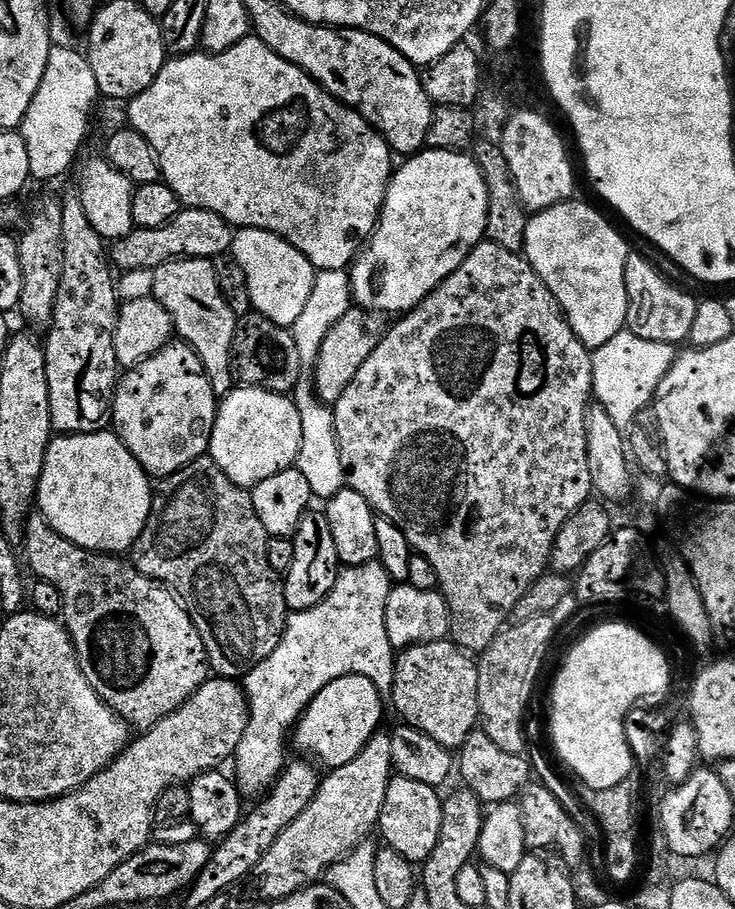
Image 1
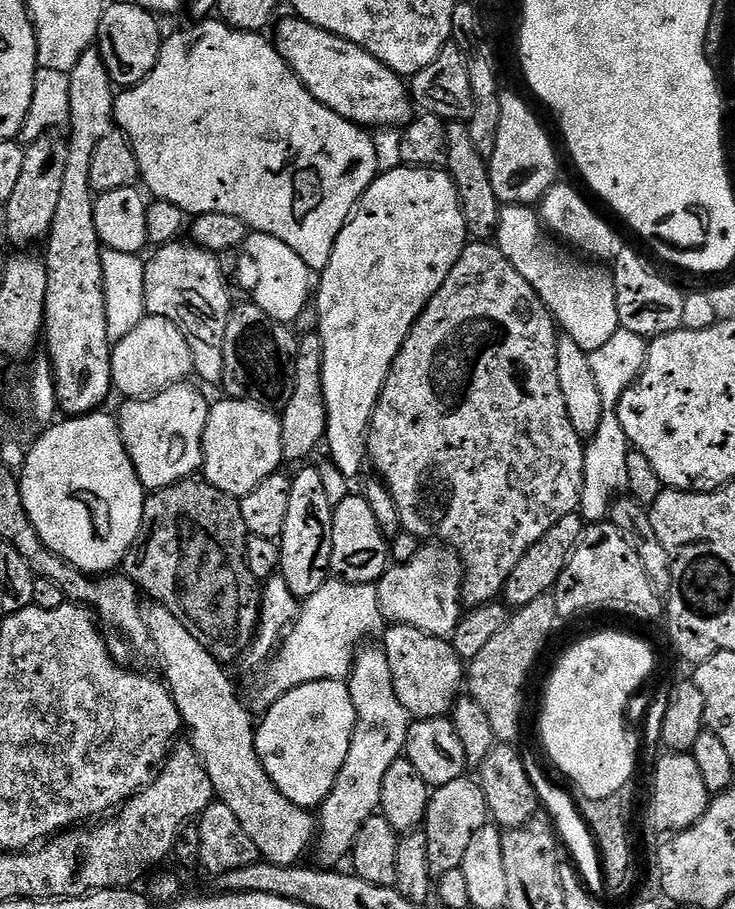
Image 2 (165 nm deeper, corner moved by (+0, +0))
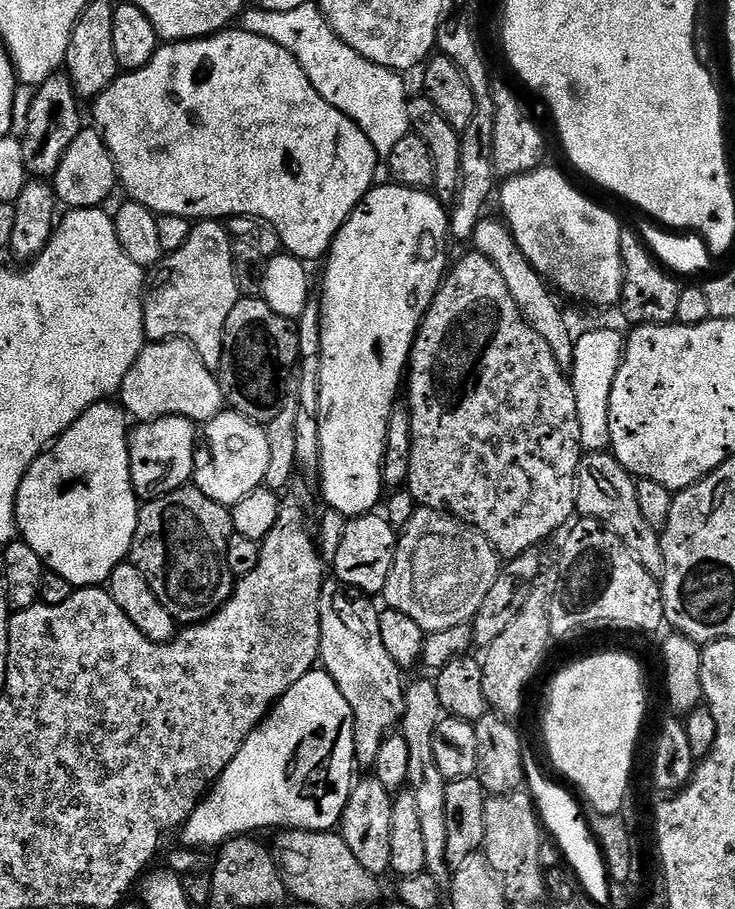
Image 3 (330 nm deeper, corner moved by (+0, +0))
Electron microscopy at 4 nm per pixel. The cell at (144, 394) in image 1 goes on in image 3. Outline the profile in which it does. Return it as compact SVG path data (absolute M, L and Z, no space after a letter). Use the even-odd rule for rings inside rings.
M163 416L157 420L137 423L128 438L130 478L141 501L157 500L160 496L185 487L198 467L196 460L198 428L193 421L181 416Z

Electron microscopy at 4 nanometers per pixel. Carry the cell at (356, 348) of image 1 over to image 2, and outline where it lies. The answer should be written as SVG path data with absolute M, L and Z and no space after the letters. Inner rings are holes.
M308 334L308 337L303 337L300 340L300 345L298 346L298 354L296 355L296 373L294 374L294 394L290 398L290 402L282 409L282 415L280 416L280 425L282 426L282 454L284 455L285 461L290 465L299 465L301 462L299 460L304 460L316 447L323 445L325 443L326 437L328 435L328 415L326 414L326 402L324 401L324 394L322 392L322 342L320 341L319 335Z

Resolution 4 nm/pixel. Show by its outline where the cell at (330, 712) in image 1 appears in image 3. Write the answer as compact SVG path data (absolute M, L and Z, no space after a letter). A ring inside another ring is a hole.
M310 671L294 682L284 697L273 704L272 711L250 733L242 750L234 754L226 770L216 777L215 784L189 814L182 825L184 844L192 850L200 847L215 849L233 836L256 834L259 828L331 832L339 825L352 793L352 768L355 764L354 722L350 702L342 698L342 690L338 690L328 672Z

